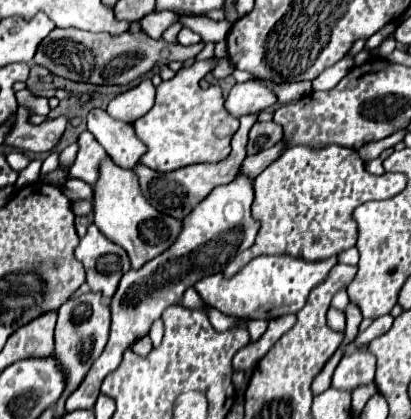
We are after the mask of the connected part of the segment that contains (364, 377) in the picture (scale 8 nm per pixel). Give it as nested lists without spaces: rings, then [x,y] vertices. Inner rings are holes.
[[[356,350],[344,354],[334,370],[332,388],[352,392],[358,386],[368,386],[374,382],[374,370],[376,370],[376,358],[370,352]]]

